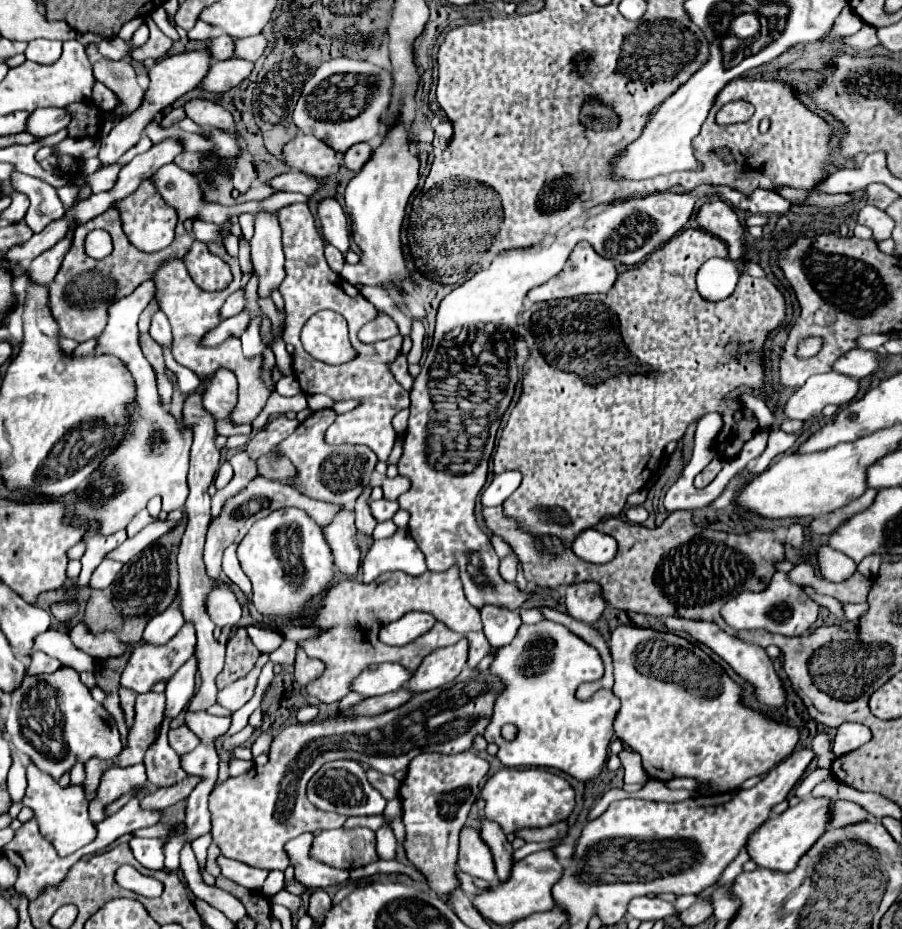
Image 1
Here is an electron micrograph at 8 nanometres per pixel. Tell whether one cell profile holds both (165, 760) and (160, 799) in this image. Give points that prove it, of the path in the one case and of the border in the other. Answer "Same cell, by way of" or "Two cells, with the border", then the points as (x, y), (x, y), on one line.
Two cells, with the border (153, 789), (176, 785), (180, 781), (183, 781), (188, 775)

